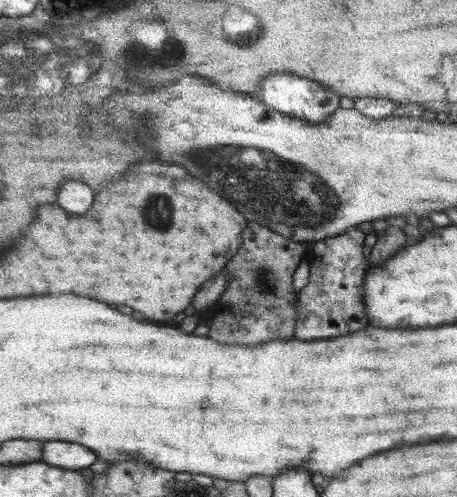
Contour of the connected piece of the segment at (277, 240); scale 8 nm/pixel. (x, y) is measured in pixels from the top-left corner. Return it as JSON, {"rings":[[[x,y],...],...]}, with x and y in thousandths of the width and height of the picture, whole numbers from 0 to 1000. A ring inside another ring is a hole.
{"rings":[[[543,447],[543,463],[534,463],[534,503],[490,539],[499,559],[490,592],[464,620],[435,628],[453,650],[451,676],[490,692],[567,694],[639,684],[654,644],[654,596],[643,588],[639,555],[676,509],[665,485],[650,489],[565,447]]]}

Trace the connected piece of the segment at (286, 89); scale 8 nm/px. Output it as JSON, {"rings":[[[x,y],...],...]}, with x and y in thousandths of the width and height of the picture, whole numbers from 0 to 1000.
{"rings":[[[591,149],[578,165],[569,165],[569,189],[578,205],[586,205],[586,213],[595,213],[600,221],[613,221],[617,229],[635,229],[681,247],[716,241],[740,217],[740,193],[726,181],[643,149]]]}

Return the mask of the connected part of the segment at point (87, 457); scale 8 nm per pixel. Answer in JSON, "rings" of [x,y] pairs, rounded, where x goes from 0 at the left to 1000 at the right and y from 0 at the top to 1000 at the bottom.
{"rings":[[[98,889],[98,926],[140,944],[210,942],[221,918],[195,897],[168,889]]]}

